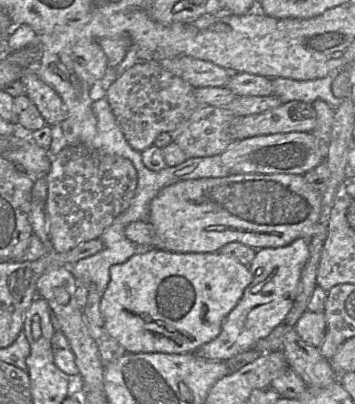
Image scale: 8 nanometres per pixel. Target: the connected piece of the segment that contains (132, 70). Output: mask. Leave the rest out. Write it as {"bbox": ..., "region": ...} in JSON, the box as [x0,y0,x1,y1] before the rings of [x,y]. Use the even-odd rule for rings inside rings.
{"bbox":[105,61,200,152],"region":[[[140,61],[130,65],[109,88],[105,97],[129,145],[142,152],[154,145],[160,133],[173,133],[200,106],[195,88],[163,68],[158,61]]]}

